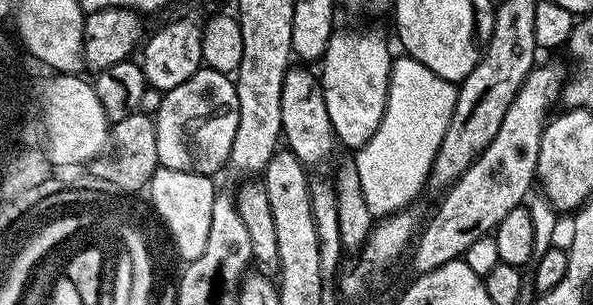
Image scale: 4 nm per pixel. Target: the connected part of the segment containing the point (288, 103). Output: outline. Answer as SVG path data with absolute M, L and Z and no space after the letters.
M292 67L287 70L285 83L281 87L281 127L282 140L286 148L291 151L303 166L323 165L331 156L336 156L337 140L326 111L320 78L310 73L310 68Z

